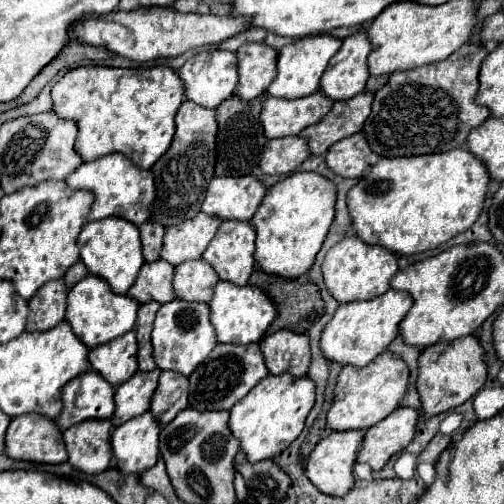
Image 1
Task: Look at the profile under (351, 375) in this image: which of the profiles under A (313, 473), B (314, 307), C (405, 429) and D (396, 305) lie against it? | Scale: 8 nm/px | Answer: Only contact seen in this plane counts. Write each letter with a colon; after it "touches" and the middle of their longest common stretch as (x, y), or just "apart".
A: touches (347, 429)
B: apart
C: touches (382, 419)
D: touches (365, 365)

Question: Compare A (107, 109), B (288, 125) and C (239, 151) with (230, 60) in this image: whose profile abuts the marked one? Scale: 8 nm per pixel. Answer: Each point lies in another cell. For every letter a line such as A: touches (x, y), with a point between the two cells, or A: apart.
A: touches (182, 85)
B: apart
C: touches (223, 100)

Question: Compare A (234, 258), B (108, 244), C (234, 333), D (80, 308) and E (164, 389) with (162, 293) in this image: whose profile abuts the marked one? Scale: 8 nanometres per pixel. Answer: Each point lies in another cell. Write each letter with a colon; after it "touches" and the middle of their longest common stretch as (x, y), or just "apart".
A: apart
B: touches (135, 279)
C: apart
D: touches (133, 298)
E: apart

